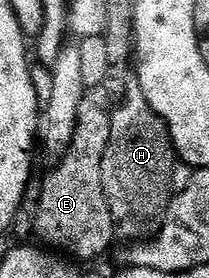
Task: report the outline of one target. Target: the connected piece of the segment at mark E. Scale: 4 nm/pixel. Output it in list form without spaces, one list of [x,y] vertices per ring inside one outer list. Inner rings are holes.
[[[87,103],[79,107],[73,138],[59,158],[61,161],[44,181],[44,190],[36,201],[34,226],[35,236],[40,236],[45,246],[53,245],[48,247],[63,251],[77,262],[102,256],[114,238],[110,207],[102,191],[102,155],[106,155],[106,143],[110,141],[110,115]]]

